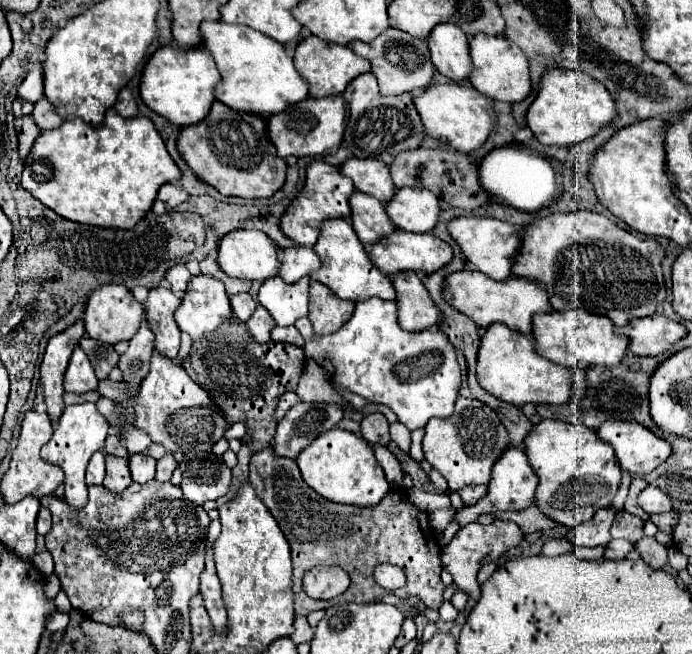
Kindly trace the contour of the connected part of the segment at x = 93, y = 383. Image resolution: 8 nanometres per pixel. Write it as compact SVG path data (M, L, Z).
M75 347L69 367L65 371L65 391L73 391L77 395L89 393L89 391L97 391L97 383L99 379L95 377L95 371L87 359L87 355L81 351L81 347Z

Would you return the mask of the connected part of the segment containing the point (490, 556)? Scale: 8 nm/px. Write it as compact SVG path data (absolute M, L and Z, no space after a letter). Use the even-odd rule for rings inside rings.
M493 521L489 525L481 523L469 523L457 531L453 541L443 549L441 563L443 567L453 575L455 585L465 591L471 599L479 599L479 583L477 583L477 571L495 559L499 559L507 549L517 547L519 541L523 539L523 533L517 523L513 521Z

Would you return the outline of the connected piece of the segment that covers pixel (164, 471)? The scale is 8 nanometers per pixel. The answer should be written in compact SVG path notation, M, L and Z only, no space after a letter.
M165 453L165 457L161 457L157 461L157 477L155 479L169 481L171 479L171 473L175 471L175 467L177 467L177 461L175 461L173 453Z

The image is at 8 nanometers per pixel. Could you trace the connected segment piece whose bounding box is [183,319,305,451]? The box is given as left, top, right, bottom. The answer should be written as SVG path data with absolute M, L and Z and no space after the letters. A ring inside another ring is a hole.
M231 319L229 325L223 323L211 337L197 339L191 355L183 361L183 367L193 381L209 391L223 413L229 415L229 423L243 421L253 431L247 445L251 451L257 451L273 441L273 411L285 391L295 391L305 367L305 355L301 347L289 343L255 343L247 333L245 323Z

